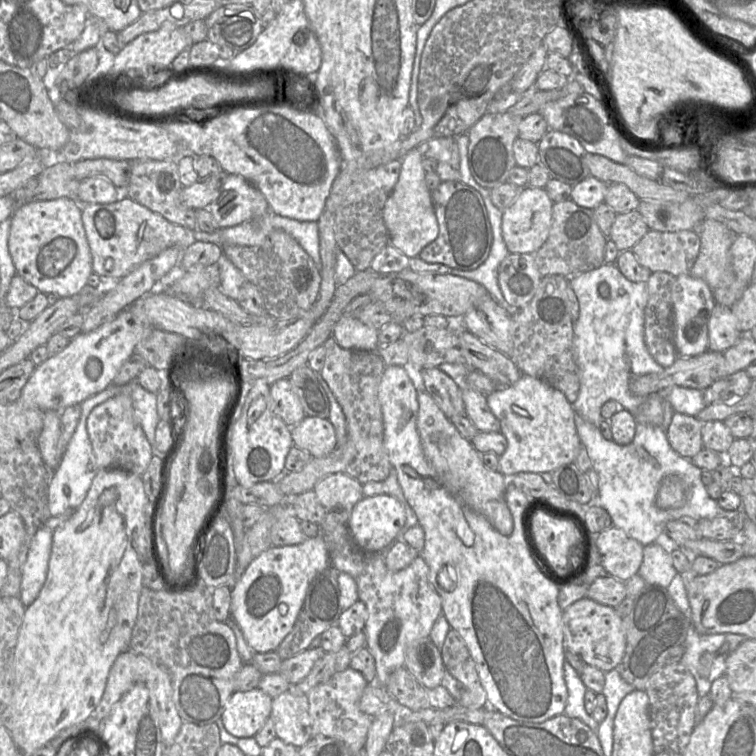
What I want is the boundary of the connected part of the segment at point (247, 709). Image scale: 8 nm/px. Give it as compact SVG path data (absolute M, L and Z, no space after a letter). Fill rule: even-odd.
M259 688L235 691L221 717L226 730L238 738L254 737L270 717L272 700Z

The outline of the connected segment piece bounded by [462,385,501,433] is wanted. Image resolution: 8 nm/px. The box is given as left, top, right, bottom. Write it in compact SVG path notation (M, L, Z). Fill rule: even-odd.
M462 385L462 398L465 415L479 432L500 432L500 421L490 410L485 394Z

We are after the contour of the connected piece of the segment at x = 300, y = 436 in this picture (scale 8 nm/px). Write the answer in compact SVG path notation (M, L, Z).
M305 416L291 428L293 445L307 451L312 458L321 458L337 447L334 427L329 419Z

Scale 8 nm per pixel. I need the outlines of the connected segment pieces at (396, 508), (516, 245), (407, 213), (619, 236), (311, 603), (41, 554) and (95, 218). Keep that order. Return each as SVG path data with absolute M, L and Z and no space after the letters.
M381 494L363 497L350 511L347 527L354 544L367 553L382 553L403 534L406 513L394 497Z
M525 186L502 214L502 237L510 253L534 254L546 241L551 223L552 206L545 188Z
M417 148L404 155L399 178L383 208L389 243L409 258L417 257L425 246L437 238L439 232L431 191L425 183L426 172L422 167L422 159Z
M638 210L617 214L611 227L609 239L621 251L631 250L649 231L649 228Z
M328 567L318 573L310 582L298 618L290 633L283 639L276 650L282 660L309 649L314 638L320 636L329 627L338 625L339 617L345 611L342 610L340 605L338 573L333 567Z
M43 525L35 533L22 570L20 600L25 607L37 598L47 577L53 530Z
M128 197L108 204L79 201L79 207L92 256L92 271L110 283L128 275L168 247L187 248L195 241L193 230L171 223Z

